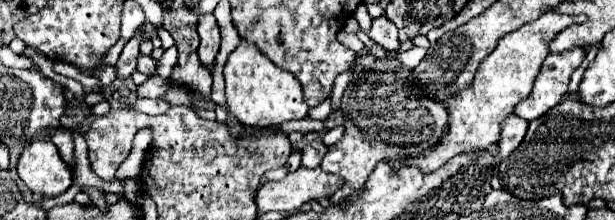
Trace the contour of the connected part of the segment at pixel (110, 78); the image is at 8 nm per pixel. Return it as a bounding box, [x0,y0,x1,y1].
[96,66,116,88]

